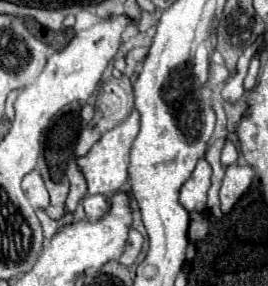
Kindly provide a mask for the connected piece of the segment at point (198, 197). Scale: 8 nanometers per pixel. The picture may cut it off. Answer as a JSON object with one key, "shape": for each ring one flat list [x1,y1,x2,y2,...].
{"shape":[[200,159,190,179,180,189,180,203,184,205,186,211,206,209,206,193,210,189,210,177,212,177,212,167,208,165,206,159]]}

